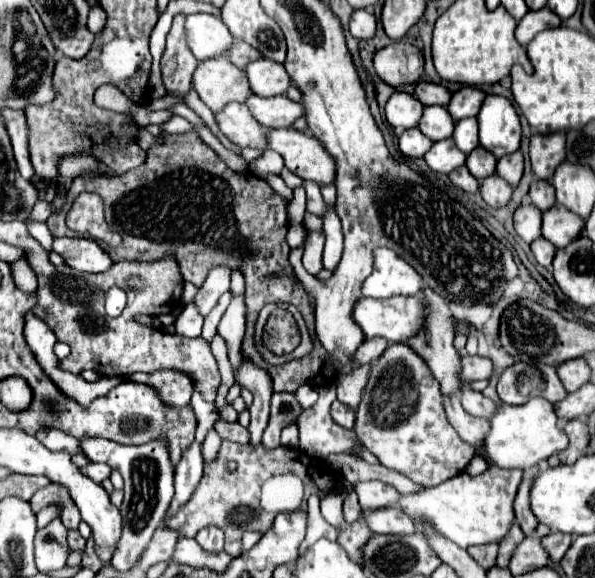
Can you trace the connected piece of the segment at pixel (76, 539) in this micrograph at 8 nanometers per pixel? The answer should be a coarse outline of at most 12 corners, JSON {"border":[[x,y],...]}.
{"border":[[78,530],[68,532],[68,552],[84,552],[86,540]]}

